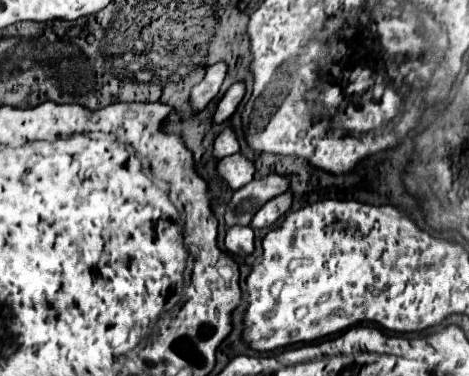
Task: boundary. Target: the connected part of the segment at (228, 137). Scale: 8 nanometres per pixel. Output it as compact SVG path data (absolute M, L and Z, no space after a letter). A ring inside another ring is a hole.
M226 126L218 138L214 140L214 154L218 158L224 158L224 156L230 156L230 154L236 154L240 150L240 144L238 144L238 138L232 130L232 126Z

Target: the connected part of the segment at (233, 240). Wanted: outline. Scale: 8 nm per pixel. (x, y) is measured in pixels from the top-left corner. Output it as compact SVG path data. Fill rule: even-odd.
M232 226L226 234L226 248L236 256L254 252L254 232L250 226Z

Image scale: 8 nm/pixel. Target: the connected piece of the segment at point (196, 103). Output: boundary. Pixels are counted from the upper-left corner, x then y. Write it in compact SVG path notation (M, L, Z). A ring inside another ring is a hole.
M218 62L218 64L208 68L204 80L192 90L190 100L192 100L194 110L202 110L218 94L220 86L222 86L222 82L226 78L226 72L228 72L228 64L226 62Z

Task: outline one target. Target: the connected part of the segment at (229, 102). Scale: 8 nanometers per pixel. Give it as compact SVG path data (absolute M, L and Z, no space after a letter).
M236 82L234 86L230 86L230 90L218 102L218 108L216 108L216 114L214 114L214 122L216 124L222 124L224 120L228 120L236 112L236 108L242 102L244 94L246 94L244 82Z

